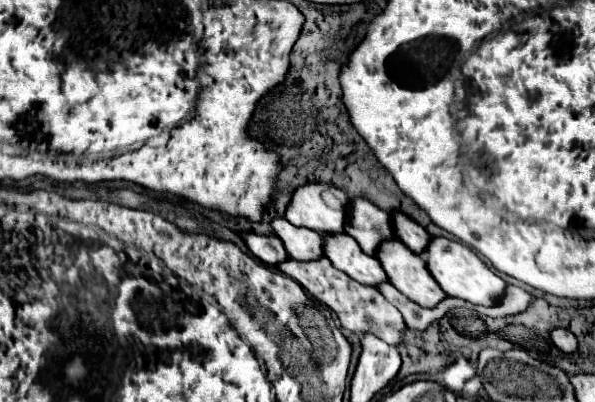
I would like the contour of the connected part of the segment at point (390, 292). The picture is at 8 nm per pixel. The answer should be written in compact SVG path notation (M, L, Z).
M383 282L383 284L377 284L379 292L401 312L403 320L407 326L411 328L417 328L417 330L425 330L431 322L439 320L441 316L445 316L445 312L449 310L445 304L439 302L439 306L435 308L421 308L419 304L415 304L413 300L405 298L393 284L389 282Z

